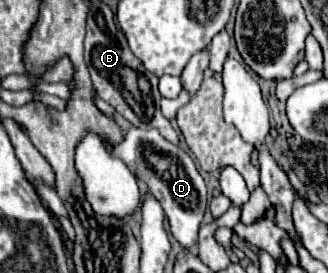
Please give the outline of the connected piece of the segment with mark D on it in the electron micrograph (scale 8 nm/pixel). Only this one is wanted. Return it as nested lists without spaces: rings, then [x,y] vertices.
[[[132,127],[120,145],[110,147],[104,143],[104,147],[114,157],[122,159],[126,167],[148,185],[148,191],[160,201],[170,221],[170,231],[174,239],[182,247],[188,247],[188,249],[198,247],[198,227],[206,211],[206,185],[194,161],[178,145],[166,141],[156,129],[142,131],[138,127]]]

